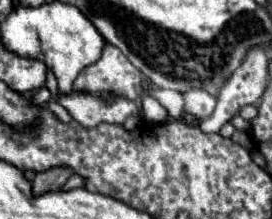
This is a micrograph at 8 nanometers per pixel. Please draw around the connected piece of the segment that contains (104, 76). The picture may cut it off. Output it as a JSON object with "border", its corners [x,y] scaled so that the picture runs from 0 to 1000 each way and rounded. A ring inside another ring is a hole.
{"border":[[[386,201],[371,265],[283,347],[276,411],[496,457],[518,429],[518,329],[423,210]]]}

